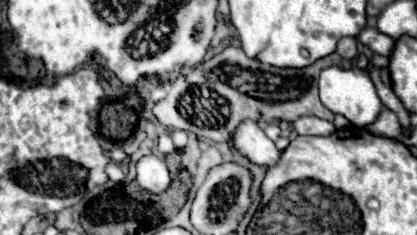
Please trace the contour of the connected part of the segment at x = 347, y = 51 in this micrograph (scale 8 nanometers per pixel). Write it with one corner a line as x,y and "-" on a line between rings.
342,38
338,42
338,54
346,60
354,60
358,56
358,48
356,48
356,38

